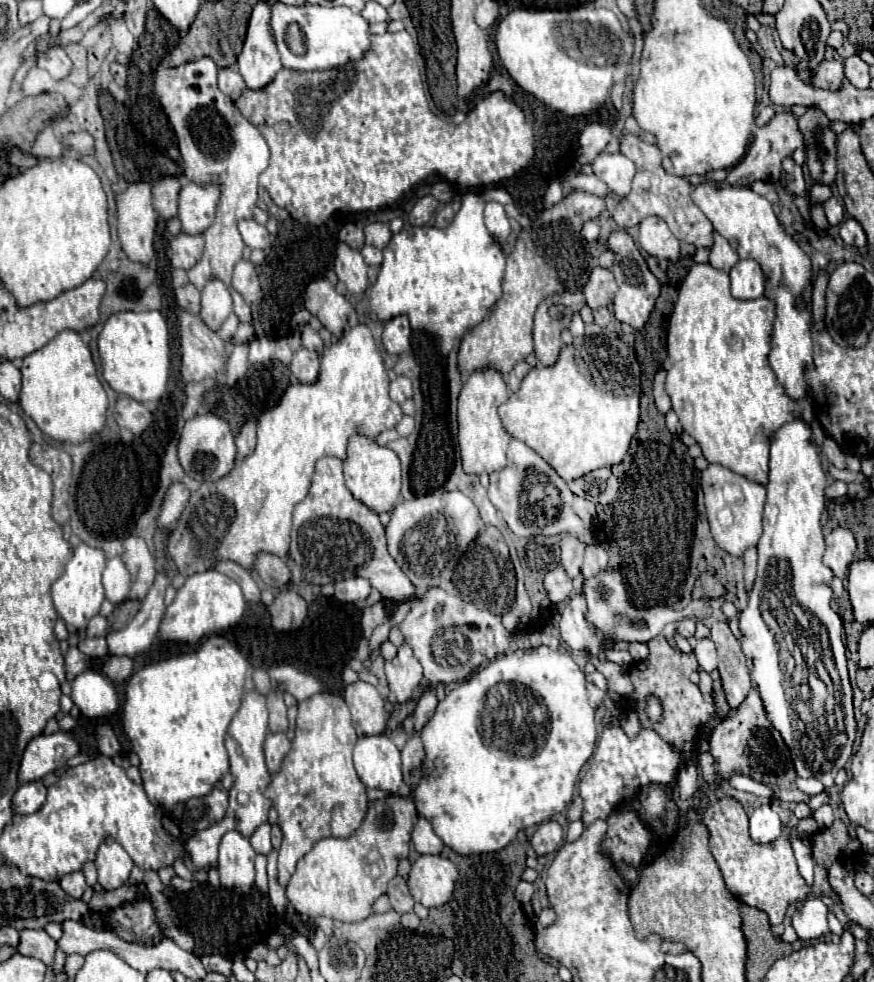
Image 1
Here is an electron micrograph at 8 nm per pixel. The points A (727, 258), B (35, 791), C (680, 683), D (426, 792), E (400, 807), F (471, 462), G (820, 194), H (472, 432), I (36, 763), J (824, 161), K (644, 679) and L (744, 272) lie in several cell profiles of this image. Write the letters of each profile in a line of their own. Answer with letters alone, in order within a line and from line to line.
A
B
C K
D
E
F H
G
I
J
L

